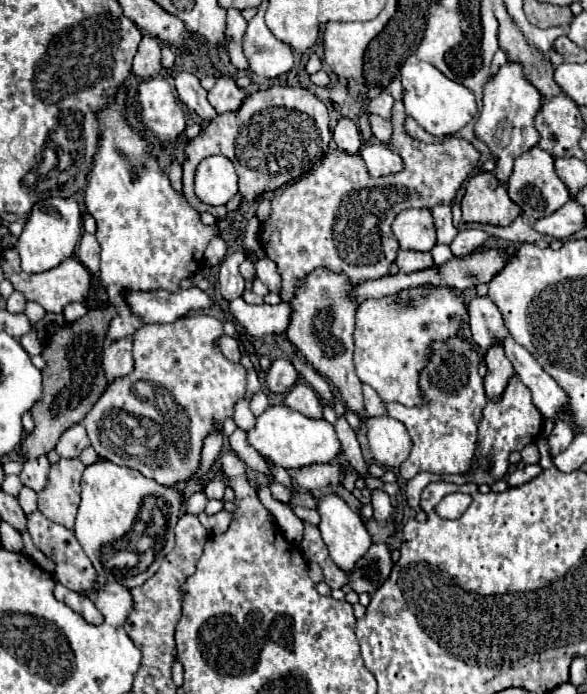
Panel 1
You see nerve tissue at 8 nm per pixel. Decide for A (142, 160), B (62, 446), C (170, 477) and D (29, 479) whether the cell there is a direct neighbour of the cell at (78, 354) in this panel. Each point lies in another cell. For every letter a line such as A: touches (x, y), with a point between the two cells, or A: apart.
A: touches (109, 321)
B: touches (64, 431)
C: touches (95, 403)
D: touches (35, 457)

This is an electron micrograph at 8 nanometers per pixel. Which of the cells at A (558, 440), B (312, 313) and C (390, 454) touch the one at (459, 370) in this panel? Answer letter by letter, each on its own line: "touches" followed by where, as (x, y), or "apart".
A: apart
B: touches (363, 401)
C: touches (406, 431)

